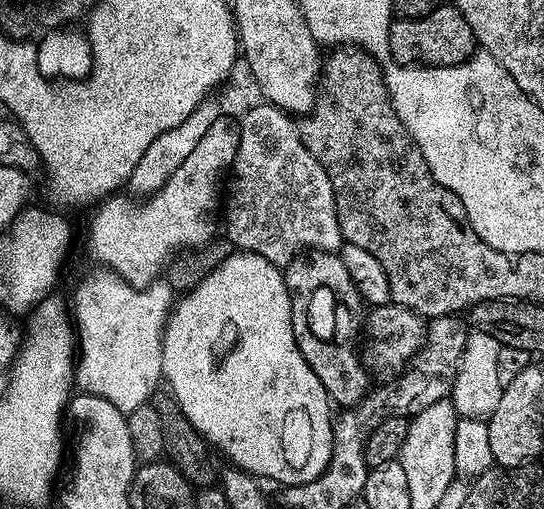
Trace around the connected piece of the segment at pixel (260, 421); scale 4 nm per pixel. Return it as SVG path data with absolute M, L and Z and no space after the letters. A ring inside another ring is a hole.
M238 251L231 253L219 267L212 269L212 273L208 273L208 277L204 277L204 281L200 281L200 285L185 292L179 299L182 300L172 307L166 327L162 330L162 373L165 386L170 386L167 387L169 394L173 395L174 400L178 402L178 408L182 410L184 417L205 437L207 443L213 445L217 450L219 447L231 459L229 462L235 468L246 471L250 476L255 476L262 481L271 479L272 482L282 483L281 485L286 487L295 487L296 485L304 485L308 481L316 481L316 477L320 477L320 473L324 473L324 469L332 457L332 445L334 444L334 419L332 414L330 415L332 400L327 395L324 385L321 384L320 377L309 367L308 361L298 348L298 342L292 329L292 305L290 304L290 294L286 288L285 274L264 257L254 255L251 251ZM216 309L220 309L224 315L222 328L227 332L232 329L233 334L234 331L238 334L230 351L221 351L218 346L212 345L212 343L208 345L208 317L218 315L218 313L214 313Z

